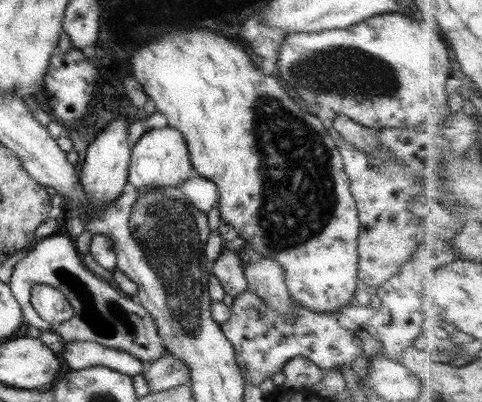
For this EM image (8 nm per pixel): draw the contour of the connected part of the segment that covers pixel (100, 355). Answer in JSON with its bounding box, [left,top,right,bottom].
[60,341,147,378]

